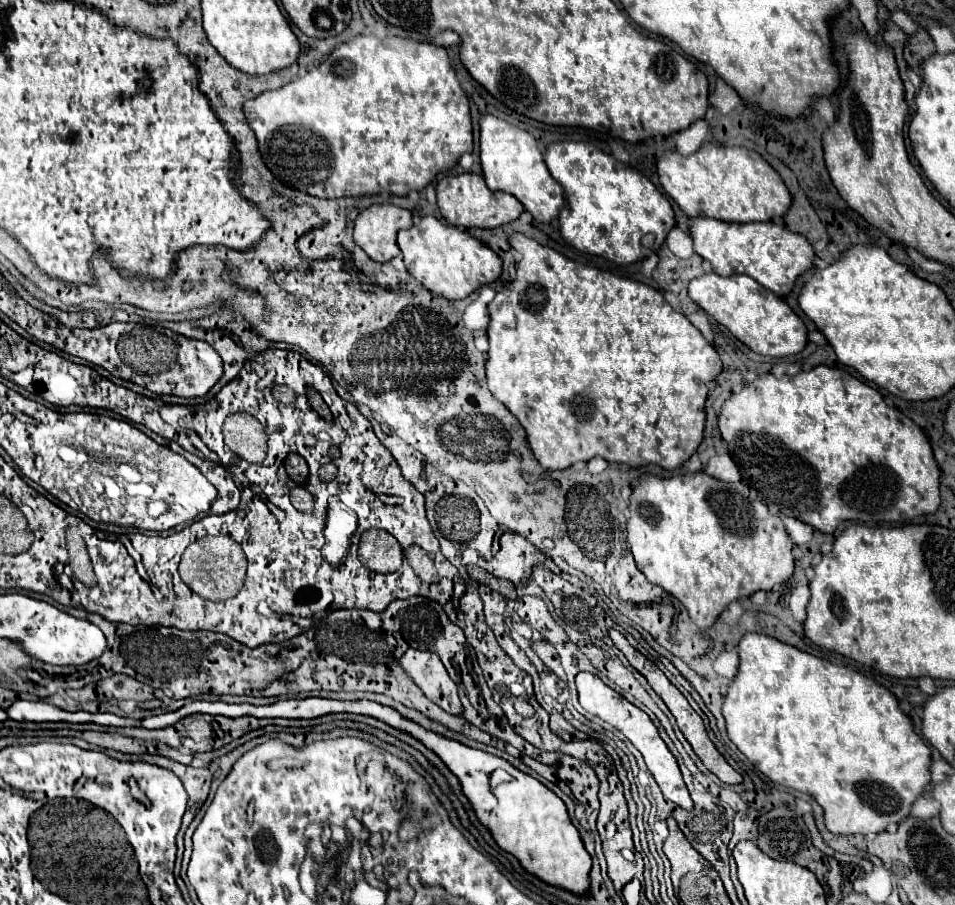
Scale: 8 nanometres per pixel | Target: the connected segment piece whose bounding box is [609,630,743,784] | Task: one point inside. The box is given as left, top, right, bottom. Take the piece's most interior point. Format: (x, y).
(689, 722)

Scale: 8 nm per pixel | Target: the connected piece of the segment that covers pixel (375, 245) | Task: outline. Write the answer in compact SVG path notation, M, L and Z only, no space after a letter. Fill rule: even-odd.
M373 204L357 216L353 240L375 262L389 262L401 254L397 232L411 226L413 214L409 210L391 204Z

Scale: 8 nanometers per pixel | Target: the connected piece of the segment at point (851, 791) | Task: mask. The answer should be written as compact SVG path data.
M755 632L743 634L743 640L739 640L737 652L739 652L739 668L737 668L737 674L735 674L735 678L733 678L727 694L725 694L721 710L723 710L723 716L727 720L729 740L749 758L749 762L757 770L761 770L775 784L811 794L823 806L825 824L833 834L869 834L869 832L877 834L877 832L885 830L887 824L901 822L901 820L907 818L911 802L915 798L919 798L921 792L931 782L931 776L929 776L931 752L923 744L923 740L913 732L911 718L901 712L897 698L887 688L883 688L875 680L871 680L871 678L867 678L867 676L863 676L863 674L859 674L859 672L855 672L847 666L837 666L829 660L811 656L811 654L807 654L807 652L795 648L795 646L789 646L789 644L779 642L777 638L771 638L771 636L765 636L765 634L755 634Z

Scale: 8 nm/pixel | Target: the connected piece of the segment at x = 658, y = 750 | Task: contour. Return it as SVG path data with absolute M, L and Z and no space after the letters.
M579 672L579 674L575 676L575 682L577 682L577 692L579 692L579 704L581 704L589 714L593 714L593 716L601 718L603 722L615 726L615 728L643 754L649 772L653 774L655 782L659 784L659 788L661 788L661 792L665 794L667 800L675 802L675 804L681 806L683 810L691 810L691 808L693 808L693 800L691 800L691 796L689 796L689 792L687 792L687 786L685 786L685 782L683 782L681 770L679 770L679 766L677 766L677 760L675 760L675 756L669 752L667 744L661 740L661 736L659 736L657 728L653 726L651 718L649 718L641 708L637 708L635 704L631 704L629 700L625 700L621 694L617 694L615 690L611 690L609 686L605 686L601 678L597 678L597 676L589 674L589 672Z

